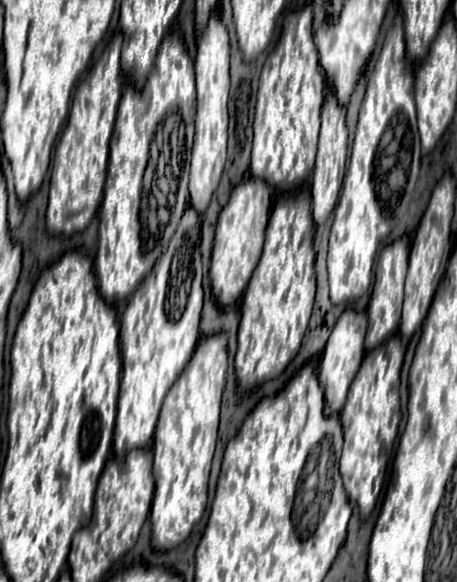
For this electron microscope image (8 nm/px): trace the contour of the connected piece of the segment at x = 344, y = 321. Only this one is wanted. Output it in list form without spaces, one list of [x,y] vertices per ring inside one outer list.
[[[345,310],[339,316],[339,320],[337,320],[327,344],[325,344],[325,350],[323,350],[321,362],[319,362],[319,380],[325,388],[327,414],[339,414],[339,410],[345,404],[349,384],[355,378],[355,372],[359,370],[359,364],[365,356],[365,348],[363,348],[365,330],[367,330],[367,314],[365,312],[355,312],[355,310]]]

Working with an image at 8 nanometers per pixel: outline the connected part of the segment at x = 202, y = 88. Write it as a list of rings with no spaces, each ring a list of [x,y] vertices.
[[[219,14],[209,16],[205,30],[197,38],[195,80],[197,80],[197,118],[195,118],[195,138],[193,138],[193,148],[191,148],[189,194],[191,194],[191,206],[203,216],[213,192],[219,186],[219,178],[225,166],[225,156],[227,156],[229,36]]]

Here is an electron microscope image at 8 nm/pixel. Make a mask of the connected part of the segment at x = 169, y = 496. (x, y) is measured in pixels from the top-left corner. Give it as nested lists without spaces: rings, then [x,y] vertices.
[[[219,332],[201,340],[171,390],[167,392],[153,438],[155,496],[151,504],[153,546],[169,550],[181,544],[207,506],[207,482],[217,442],[221,394],[228,368],[228,338]]]

